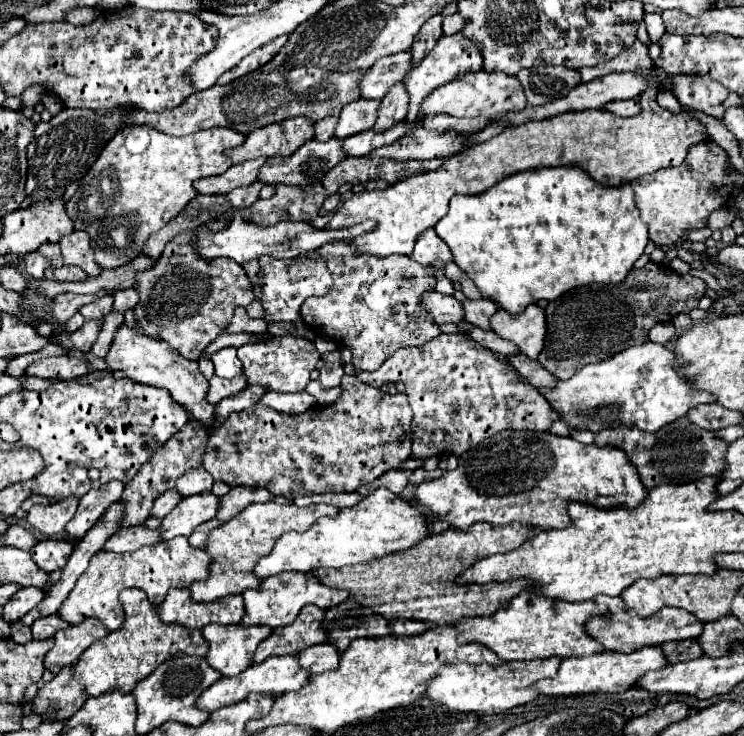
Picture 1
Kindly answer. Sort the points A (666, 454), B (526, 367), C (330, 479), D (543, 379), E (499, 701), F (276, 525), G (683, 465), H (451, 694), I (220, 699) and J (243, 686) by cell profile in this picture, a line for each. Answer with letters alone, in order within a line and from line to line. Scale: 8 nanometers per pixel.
A G
B D
C
E H
F
I J

